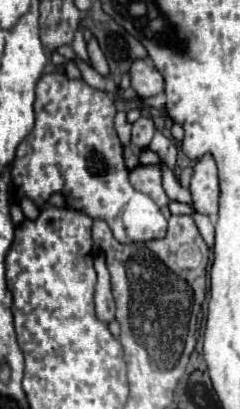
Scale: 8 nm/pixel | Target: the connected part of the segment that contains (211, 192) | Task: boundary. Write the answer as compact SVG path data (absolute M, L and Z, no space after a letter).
M205 154L193 164L191 194L193 194L193 208L199 214L207 214L215 222L219 208L219 180L217 180L217 166L211 154Z

